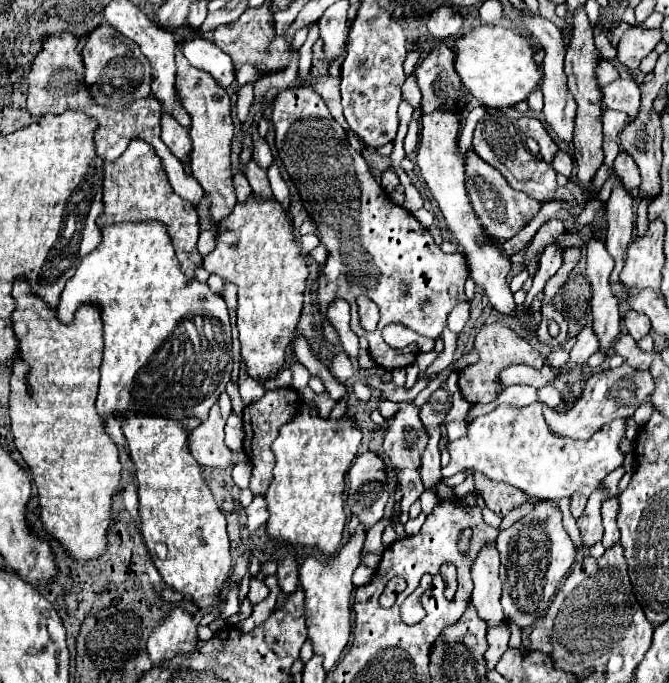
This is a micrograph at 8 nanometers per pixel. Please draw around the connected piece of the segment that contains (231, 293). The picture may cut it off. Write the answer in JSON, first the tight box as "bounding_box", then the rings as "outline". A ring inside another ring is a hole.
{"bounding_box":[222,281,237,309],"outline":[[[225,281],[225,289],[222,297],[224,298],[228,309],[237,309],[237,287],[229,281]]]}

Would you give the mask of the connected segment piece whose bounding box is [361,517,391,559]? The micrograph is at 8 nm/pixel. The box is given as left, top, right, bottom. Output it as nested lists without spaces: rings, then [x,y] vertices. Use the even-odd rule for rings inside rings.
[[[385,517],[383,521],[379,521],[377,525],[373,525],[373,527],[367,531],[365,545],[363,545],[363,549],[361,549],[361,559],[363,559],[365,555],[369,555],[369,553],[373,553],[373,555],[383,555],[385,545],[383,545],[383,541],[381,541],[381,533],[383,533],[385,525],[389,525],[389,523],[391,523],[391,517]]]

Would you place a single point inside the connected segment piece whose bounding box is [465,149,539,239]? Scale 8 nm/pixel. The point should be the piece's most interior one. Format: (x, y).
(492, 199)

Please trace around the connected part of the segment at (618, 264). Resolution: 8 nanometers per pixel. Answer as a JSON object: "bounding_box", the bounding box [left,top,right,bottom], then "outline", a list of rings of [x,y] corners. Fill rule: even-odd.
{"bounding_box":[605,181,633,285],"outline":[[[621,181],[615,183],[607,207],[607,237],[605,247],[615,261],[611,273],[611,285],[619,283],[619,273],[625,265],[625,251],[633,241],[633,197],[623,189]]]}

